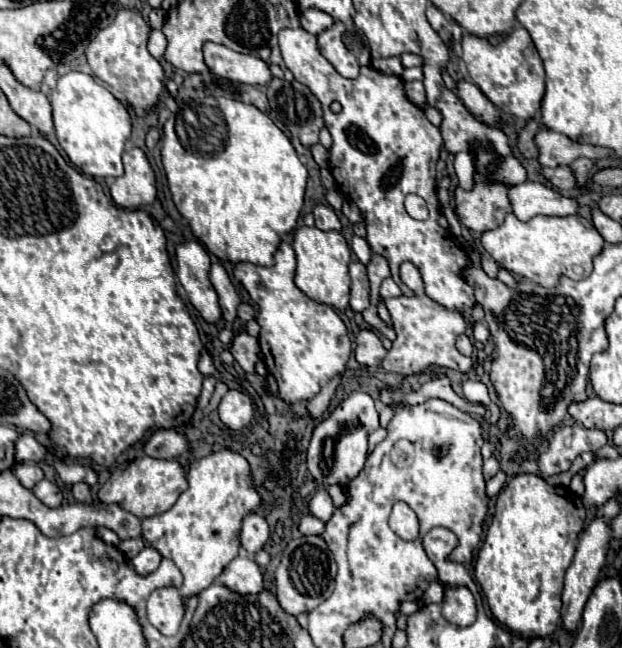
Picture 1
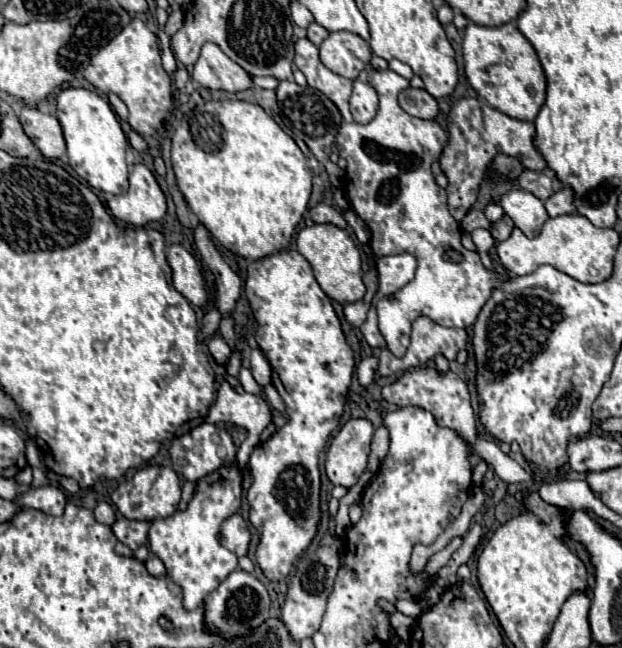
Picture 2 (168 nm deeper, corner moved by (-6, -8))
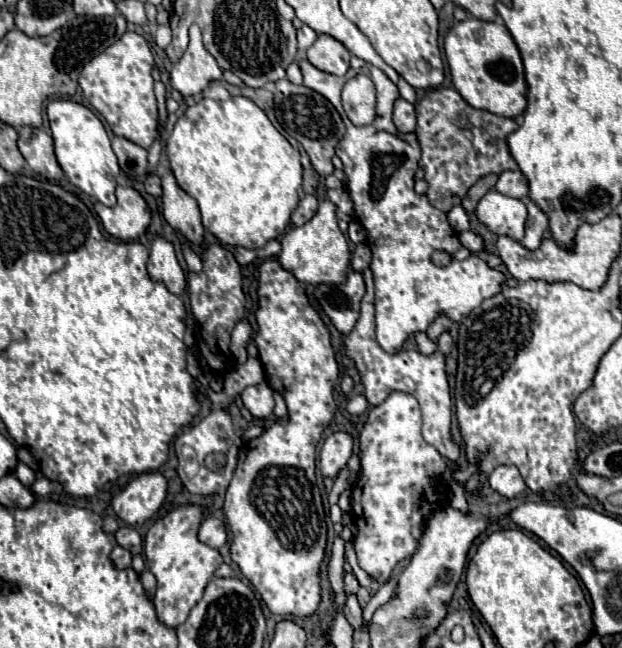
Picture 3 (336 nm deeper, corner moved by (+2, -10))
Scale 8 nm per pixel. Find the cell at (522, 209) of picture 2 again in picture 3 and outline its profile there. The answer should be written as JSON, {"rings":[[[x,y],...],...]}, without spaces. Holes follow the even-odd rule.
{"rings":[[[489,190],[477,204],[477,216],[495,234],[507,234],[515,240],[525,236],[527,208],[517,198]]]}

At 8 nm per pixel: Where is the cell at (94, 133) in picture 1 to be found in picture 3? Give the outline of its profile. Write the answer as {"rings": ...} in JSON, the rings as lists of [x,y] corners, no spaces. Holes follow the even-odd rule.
{"rings":[[[53,100],[47,104],[47,116],[51,124],[51,134],[55,140],[55,156],[65,176],[73,186],[83,190],[85,194],[97,198],[107,206],[115,206],[115,186],[119,176],[117,156],[111,148],[111,140],[103,122],[83,104],[73,100]]]}

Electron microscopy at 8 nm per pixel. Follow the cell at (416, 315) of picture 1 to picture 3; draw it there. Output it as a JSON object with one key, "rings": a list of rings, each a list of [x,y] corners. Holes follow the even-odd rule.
{"rings":[[[439,316],[429,328],[427,328],[427,338],[429,340],[433,340],[433,342],[437,342],[437,338],[443,334],[443,332],[447,332],[451,328],[451,320],[447,320],[445,316]]]}

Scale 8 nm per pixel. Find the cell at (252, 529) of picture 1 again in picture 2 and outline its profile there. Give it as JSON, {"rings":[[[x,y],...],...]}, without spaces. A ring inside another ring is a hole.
{"rings":[[[233,514],[231,518],[227,518],[223,522],[223,526],[219,530],[219,542],[227,550],[231,550],[235,556],[245,556],[247,554],[251,534],[249,534],[249,528],[247,528],[245,520],[241,518],[241,514]]]}

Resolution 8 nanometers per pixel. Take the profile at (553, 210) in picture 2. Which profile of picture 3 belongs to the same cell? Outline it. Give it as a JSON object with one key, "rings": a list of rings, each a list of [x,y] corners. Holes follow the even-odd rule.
{"rings":[[[525,200],[525,206],[527,206],[527,210],[529,210],[529,218],[527,218],[525,236],[523,236],[523,240],[519,240],[519,242],[521,242],[525,248],[535,250],[535,248],[541,244],[541,240],[543,240],[547,228],[549,228],[549,218],[547,218],[547,214],[545,214],[533,200]]]}

